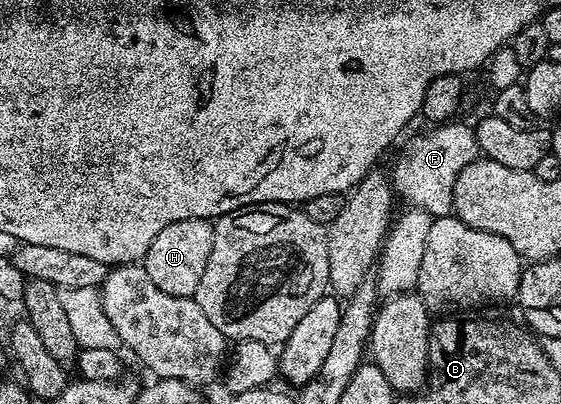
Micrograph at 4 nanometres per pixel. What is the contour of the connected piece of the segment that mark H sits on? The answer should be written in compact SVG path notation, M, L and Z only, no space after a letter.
M175 219L154 241L150 241L150 249L145 251L142 264L150 273L151 280L158 285L159 289L174 297L193 298L198 289L198 281L202 281L202 272L206 270L206 261L210 261L210 245L214 241L212 223L207 219Z

